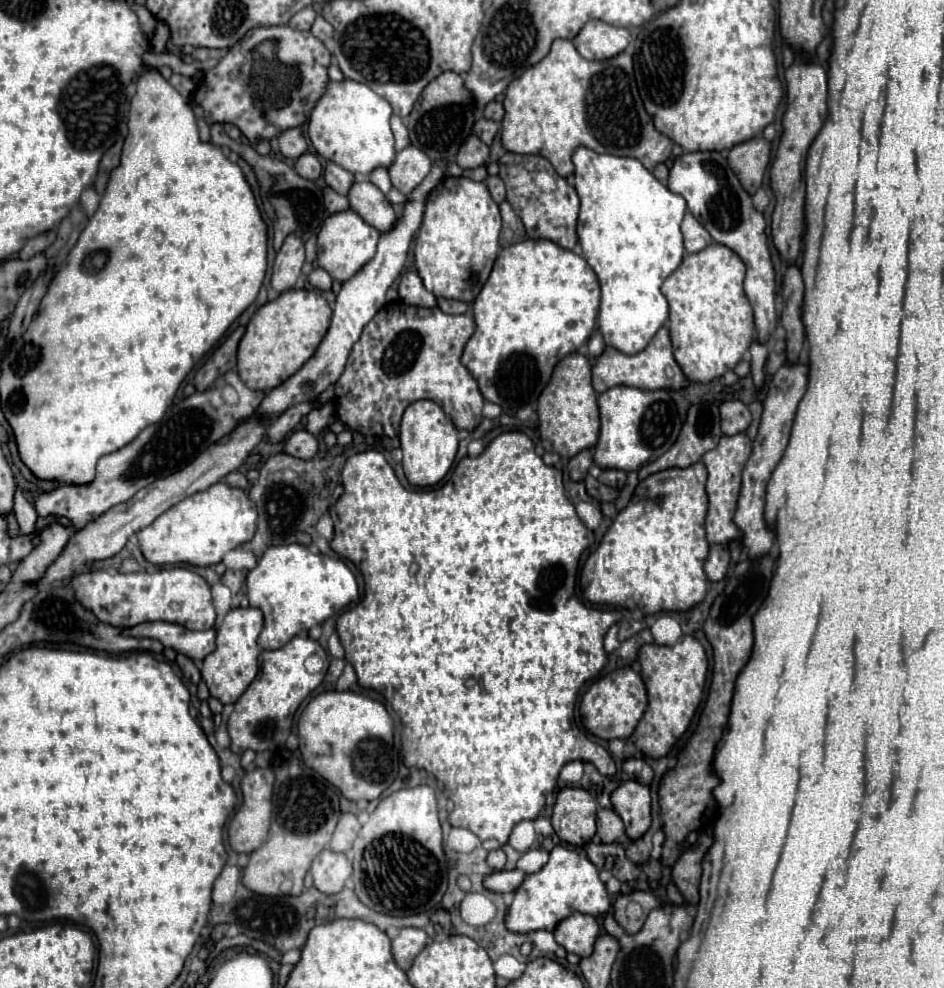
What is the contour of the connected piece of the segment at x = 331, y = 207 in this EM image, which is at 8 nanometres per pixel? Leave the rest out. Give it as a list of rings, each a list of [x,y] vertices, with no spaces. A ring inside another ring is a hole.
[[[325,188],[325,208],[327,208],[331,214],[345,212],[345,210],[349,210],[349,200],[347,200],[347,196],[341,196],[341,194],[337,194],[335,190]]]

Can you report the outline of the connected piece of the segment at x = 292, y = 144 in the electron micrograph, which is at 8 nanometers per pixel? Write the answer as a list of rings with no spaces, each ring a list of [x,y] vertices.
[[[301,128],[285,130],[277,140],[279,140],[279,150],[285,158],[297,160],[299,156],[303,156],[307,152],[307,140],[305,140]]]

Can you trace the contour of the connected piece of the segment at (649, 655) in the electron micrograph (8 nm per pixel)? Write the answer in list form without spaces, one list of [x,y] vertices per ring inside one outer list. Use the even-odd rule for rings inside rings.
[[[683,636],[675,646],[645,644],[639,650],[641,676],[647,686],[649,706],[635,728],[635,746],[651,758],[667,756],[675,742],[687,732],[695,710],[701,704],[703,688],[707,680],[707,656],[703,646],[693,636]]]

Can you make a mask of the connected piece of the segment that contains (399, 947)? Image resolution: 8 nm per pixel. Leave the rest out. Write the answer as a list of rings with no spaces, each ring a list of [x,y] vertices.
[[[401,928],[401,934],[393,940],[393,958],[401,970],[409,970],[415,956],[425,948],[429,936],[421,928]]]

